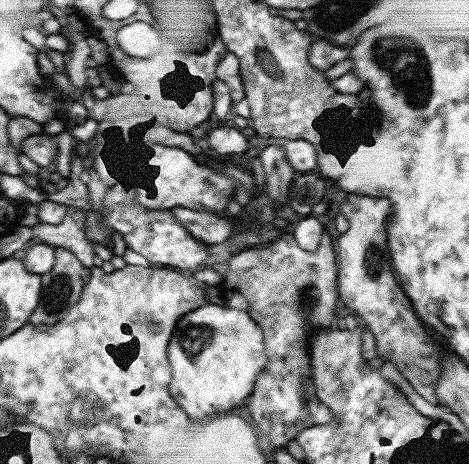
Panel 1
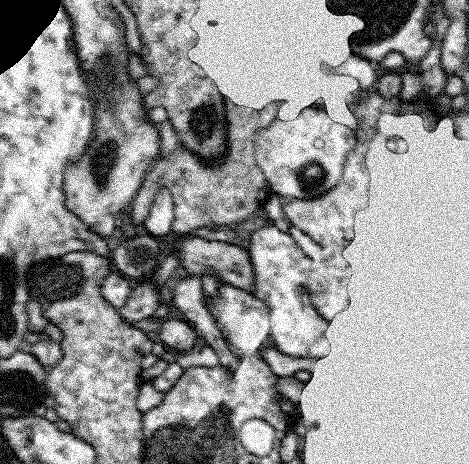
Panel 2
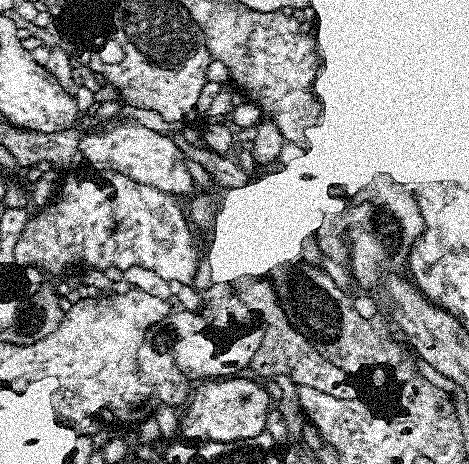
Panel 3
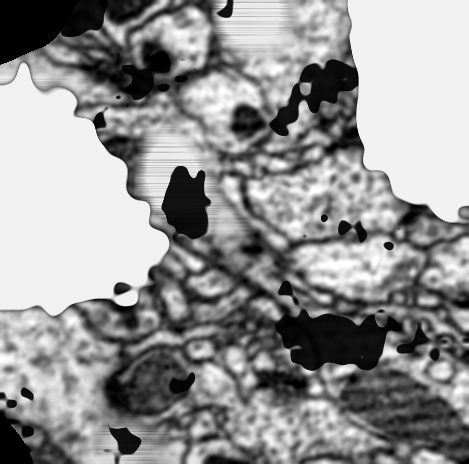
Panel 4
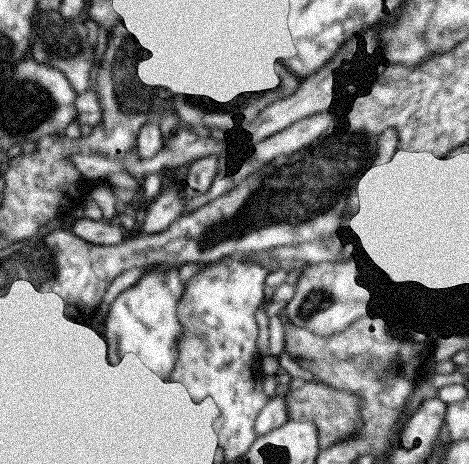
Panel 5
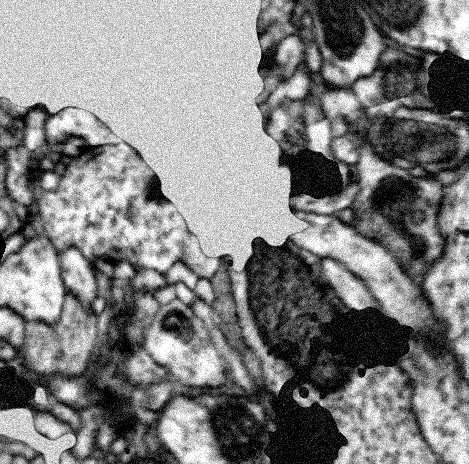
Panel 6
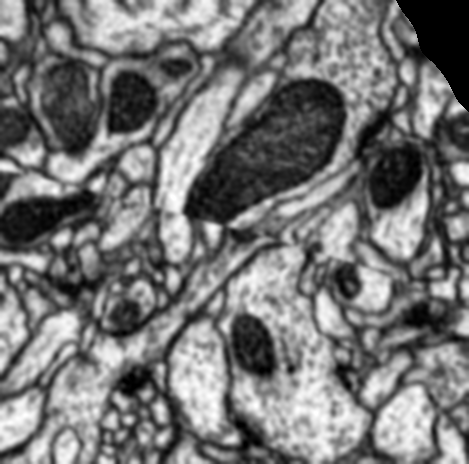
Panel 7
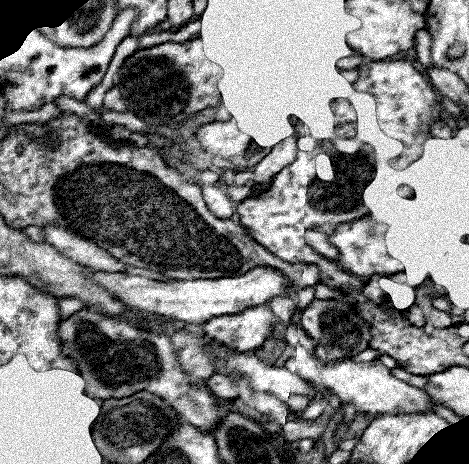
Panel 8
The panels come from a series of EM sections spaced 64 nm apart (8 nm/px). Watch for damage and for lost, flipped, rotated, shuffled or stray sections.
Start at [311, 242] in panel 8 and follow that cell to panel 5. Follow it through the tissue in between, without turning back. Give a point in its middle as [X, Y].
[186, 272]

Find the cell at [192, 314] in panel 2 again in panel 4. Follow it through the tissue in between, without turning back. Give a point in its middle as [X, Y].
[218, 309]

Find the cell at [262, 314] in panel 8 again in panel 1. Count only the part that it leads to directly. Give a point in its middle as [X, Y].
[224, 140]

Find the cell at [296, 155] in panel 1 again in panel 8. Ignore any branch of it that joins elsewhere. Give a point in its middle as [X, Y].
[221, 386]

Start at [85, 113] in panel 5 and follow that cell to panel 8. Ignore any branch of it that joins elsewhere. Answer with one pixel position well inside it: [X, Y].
[114, 359]

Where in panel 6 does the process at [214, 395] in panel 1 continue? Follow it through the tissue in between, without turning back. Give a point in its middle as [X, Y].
[175, 337]

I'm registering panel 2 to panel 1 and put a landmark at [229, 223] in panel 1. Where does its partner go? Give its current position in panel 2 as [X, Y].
[221, 260]

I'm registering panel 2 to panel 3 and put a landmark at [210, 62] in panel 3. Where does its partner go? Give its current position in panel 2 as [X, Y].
[147, 414]

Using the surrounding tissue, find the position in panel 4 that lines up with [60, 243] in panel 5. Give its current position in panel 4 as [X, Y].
[339, 382]

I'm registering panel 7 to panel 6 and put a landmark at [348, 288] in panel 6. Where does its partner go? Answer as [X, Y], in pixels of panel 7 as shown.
[246, 106]

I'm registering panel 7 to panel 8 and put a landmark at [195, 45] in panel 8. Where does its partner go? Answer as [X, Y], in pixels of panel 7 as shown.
[417, 237]

